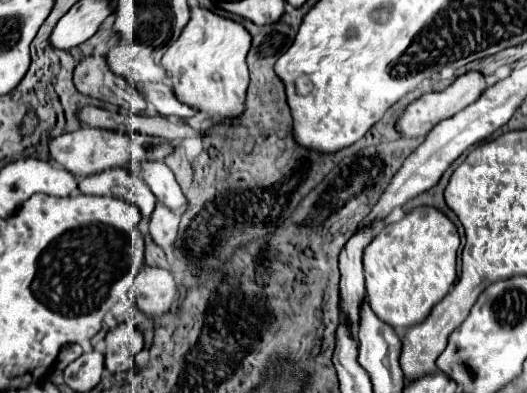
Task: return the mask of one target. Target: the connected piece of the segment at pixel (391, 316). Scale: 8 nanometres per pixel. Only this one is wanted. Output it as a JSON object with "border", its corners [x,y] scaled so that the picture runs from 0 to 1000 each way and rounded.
{"border":[[[789,527],[763,562],[725,578],[702,628],[691,634],[694,761],[717,812],[744,837],[801,822],[865,715],[869,628],[873,603],[865,573],[824,527]]]}

